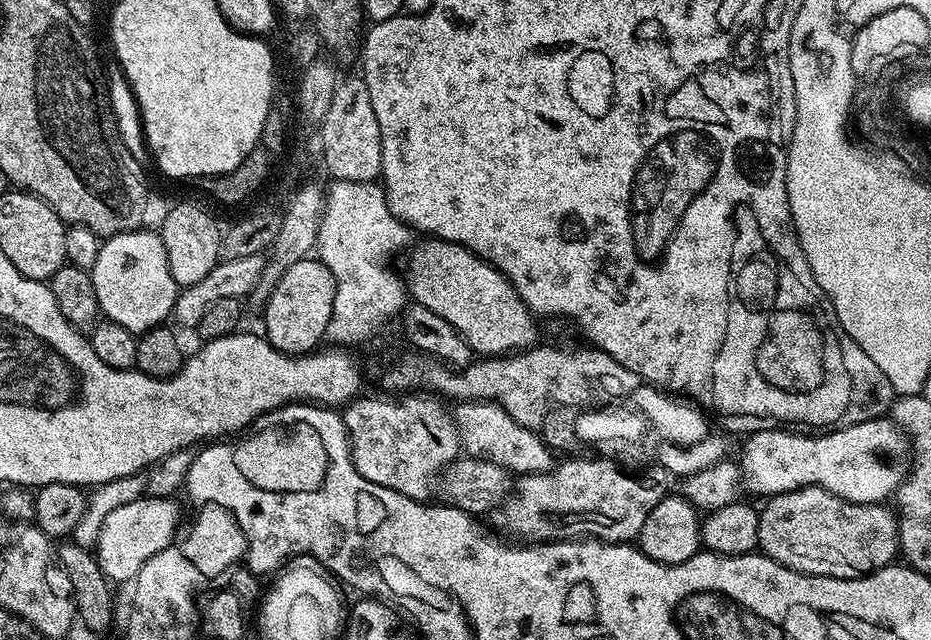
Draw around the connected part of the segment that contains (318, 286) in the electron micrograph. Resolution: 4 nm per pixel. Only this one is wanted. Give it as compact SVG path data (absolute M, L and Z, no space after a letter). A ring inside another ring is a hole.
M319 258L294 262L294 266L287 268L274 286L268 303L263 305L263 335L287 356L302 356L319 349L326 337L326 326L330 326L335 293L334 274L330 274L328 267Z

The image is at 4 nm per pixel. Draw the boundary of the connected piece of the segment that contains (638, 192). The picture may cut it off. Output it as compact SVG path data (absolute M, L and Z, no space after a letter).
M690 126L672 128L672 132L664 132L660 140L648 144L648 152L644 152L640 160L636 160L636 168L632 168L632 180L628 180L628 236L632 236L632 252L636 256L636 264L641 264L643 268L650 270L659 270L663 266L664 260L668 260L668 252L672 252L672 244L676 244L676 236L680 236L680 228L684 228L684 216L688 216L688 208L692 208L692 204L696 204L696 200L700 200L700 196L705 196L713 186L718 186L720 164L724 163L726 163L724 147L720 145L720 140L716 140L716 136L712 136L712 132L708 132L708 128Z

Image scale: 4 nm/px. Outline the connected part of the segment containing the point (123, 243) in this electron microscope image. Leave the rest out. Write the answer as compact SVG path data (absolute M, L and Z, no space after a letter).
M144 231L107 237L98 250L98 262L94 262L90 270L103 319L112 320L137 334L161 327L167 321L164 319L173 315L178 295L159 231Z

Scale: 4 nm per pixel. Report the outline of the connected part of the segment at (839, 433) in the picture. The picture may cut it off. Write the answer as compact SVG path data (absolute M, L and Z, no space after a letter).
M891 419L867 420L852 424L849 428L825 431L823 434L804 434L795 436L795 431L781 430L768 426L765 432L756 432L744 444L744 453L738 457L740 479L743 487L756 496L771 498L779 492L793 492L799 488L809 488L817 484L822 490L830 490L843 500L855 504L879 504L887 501L887 496L899 489L906 475L906 461L910 456L910 446L904 434Z

